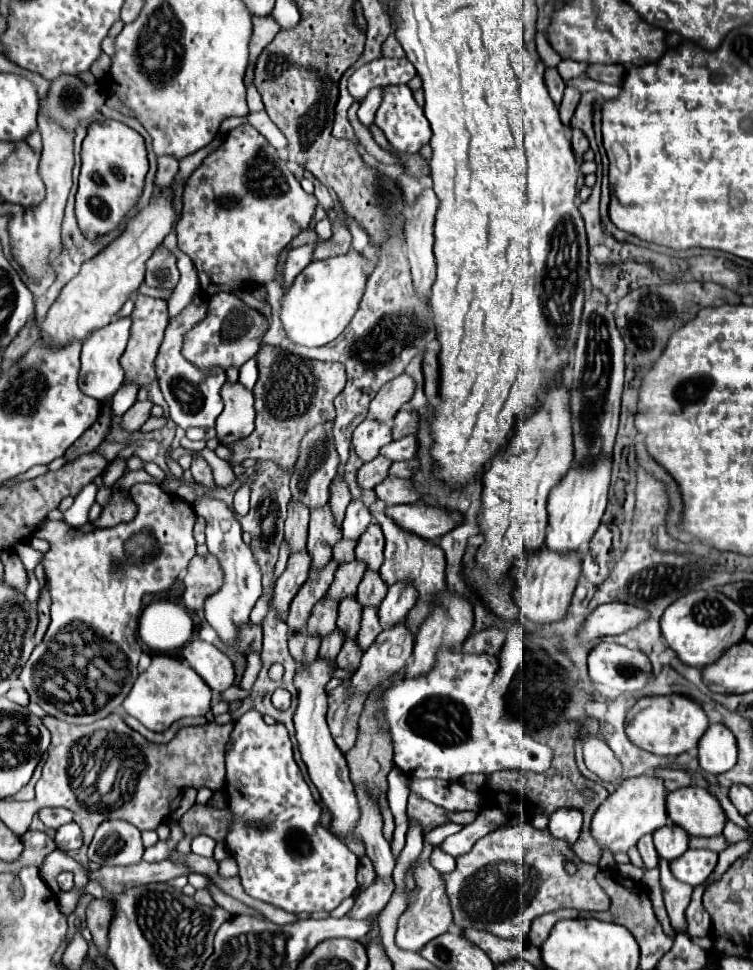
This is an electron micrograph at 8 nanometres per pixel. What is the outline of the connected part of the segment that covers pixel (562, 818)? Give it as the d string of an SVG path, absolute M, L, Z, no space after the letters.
M571 807L571 809L561 809L549 815L547 829L555 839L561 839L571 845L577 841L577 831L581 831L581 823L583 823L581 811L577 807Z

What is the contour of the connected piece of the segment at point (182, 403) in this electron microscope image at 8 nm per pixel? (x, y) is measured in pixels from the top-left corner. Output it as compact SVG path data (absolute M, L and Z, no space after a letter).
M197 293L193 303L177 315L171 325L165 331L165 339L161 345L161 351L157 355L155 371L159 379L161 393L169 405L169 415L171 419L181 427L215 427L215 421L219 413L223 411L223 399L221 399L221 387L225 385L225 371L197 371L183 355L181 355L181 345L183 345L183 333L189 331L195 323L199 323L207 315L207 299L203 293Z

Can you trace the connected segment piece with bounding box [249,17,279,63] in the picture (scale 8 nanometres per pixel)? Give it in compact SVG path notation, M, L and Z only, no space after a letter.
M253 17L253 39L251 39L251 45L249 45L251 63L273 41L277 31L279 31L279 25L271 17Z

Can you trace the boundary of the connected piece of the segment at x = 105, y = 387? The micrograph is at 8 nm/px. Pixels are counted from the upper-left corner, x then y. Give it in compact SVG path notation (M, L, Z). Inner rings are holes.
M117 317L107 327L95 331L85 343L81 351L81 389L85 395L103 401L115 395L115 391L123 383L123 371L119 367L119 357L123 355L129 339L131 339L131 317Z

